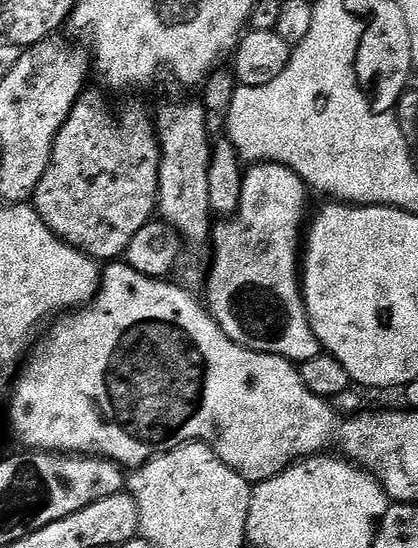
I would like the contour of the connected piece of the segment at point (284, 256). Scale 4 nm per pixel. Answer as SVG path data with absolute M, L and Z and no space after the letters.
M276 161L256 163L249 169L252 170L244 173L242 199L234 219L221 220L212 231L212 270L209 268L206 273L206 308L218 327L222 327L234 343L250 351L278 355L293 363L312 360L322 350L320 340L308 326L302 292L302 226L305 224L304 212L308 209L310 190L293 169Z

